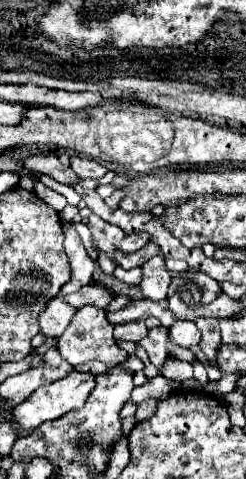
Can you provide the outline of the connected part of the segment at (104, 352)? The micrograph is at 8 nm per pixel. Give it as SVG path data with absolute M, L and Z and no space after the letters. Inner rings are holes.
M82 306L76 310L72 322L64 330L64 334L58 338L58 352L72 364L82 364L90 360L100 360L106 366L116 366L128 358L128 352L116 346L116 340L112 336L112 324L106 320L104 310L96 306Z

